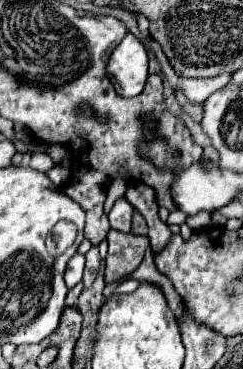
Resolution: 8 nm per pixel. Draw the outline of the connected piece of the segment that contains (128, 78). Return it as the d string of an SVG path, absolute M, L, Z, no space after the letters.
M128 34L112 52L108 60L108 76L120 84L120 96L132 98L144 90L148 80L148 54L134 34Z

